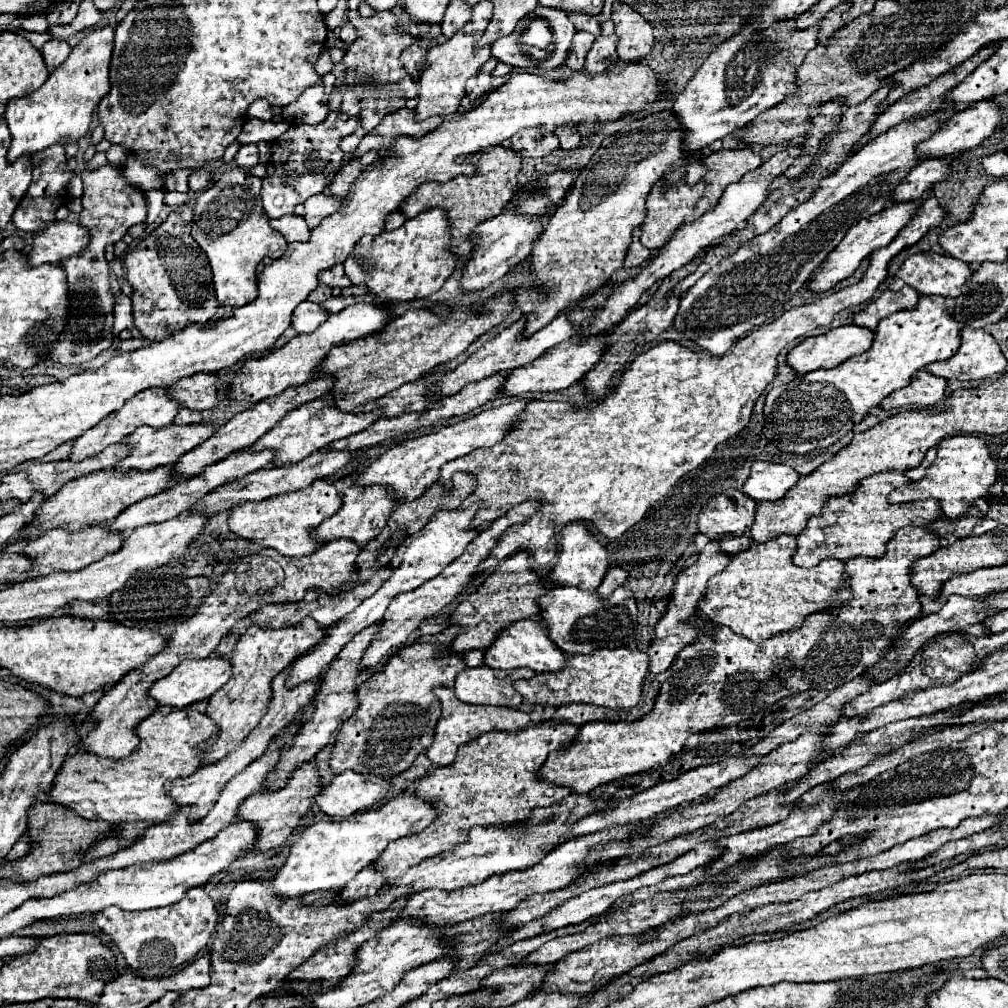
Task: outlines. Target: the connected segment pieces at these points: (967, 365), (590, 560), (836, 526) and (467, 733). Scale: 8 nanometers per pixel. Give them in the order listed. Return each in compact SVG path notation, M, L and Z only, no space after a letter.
M964 328L960 350L942 362L932 362L926 370L946 380L984 380L1004 372L1006 358L996 340L982 328Z
M572 522L562 528L560 532L560 556L556 566L552 568L548 580L556 586L574 586L582 590L596 590L608 570L608 552L602 548L600 542L594 540L592 534L588 534L586 526L582 522Z
M882 472L870 478L862 478L852 494L830 498L818 516L808 518L804 530L796 536L798 548L792 558L796 566L814 568L824 558L854 558L854 556L882 556L886 550L886 542L892 534L904 526L924 526L940 518L940 506L932 500L914 500L906 504L888 504L886 498L894 490L894 486L910 484L910 480L902 472Z
M436 688L434 694L438 696L440 704L442 704L442 716L436 724L434 730L434 742L432 746L426 750L426 756L436 764L436 766L446 766L450 762L454 762L456 758L456 750L460 744L482 736L484 732L490 730L504 730L504 732L516 732L528 726L530 716L526 712L520 712L518 708L498 708L498 706L474 706L474 704L464 704L460 702L452 688Z

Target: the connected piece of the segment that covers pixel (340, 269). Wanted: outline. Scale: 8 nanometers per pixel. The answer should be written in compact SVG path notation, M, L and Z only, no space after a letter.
M338 264L326 272L320 274L320 284L326 284L330 288L346 288L346 286L352 286L352 282L348 280L348 276L344 274L344 266Z

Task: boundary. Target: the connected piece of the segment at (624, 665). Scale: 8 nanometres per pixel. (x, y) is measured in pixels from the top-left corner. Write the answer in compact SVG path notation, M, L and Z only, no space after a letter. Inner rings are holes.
M616 648L616 650L594 650L592 654L578 654L568 656L566 664L560 672L544 672L536 674L530 680L516 680L514 688L532 704L572 704L572 702L584 702L584 704L596 704L606 706L612 710L624 710L634 708L640 702L640 690L644 684L644 678L648 674L648 654L640 650L628 650L628 648Z

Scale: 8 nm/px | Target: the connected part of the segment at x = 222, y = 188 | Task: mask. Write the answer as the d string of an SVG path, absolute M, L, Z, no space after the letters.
M242 168L226 170L218 182L206 188L194 208L192 238L206 252L212 274L214 290L222 308L240 308L258 296L256 266L264 258L280 258L288 248L286 238L270 226L270 218L262 208L260 178L250 176Z

